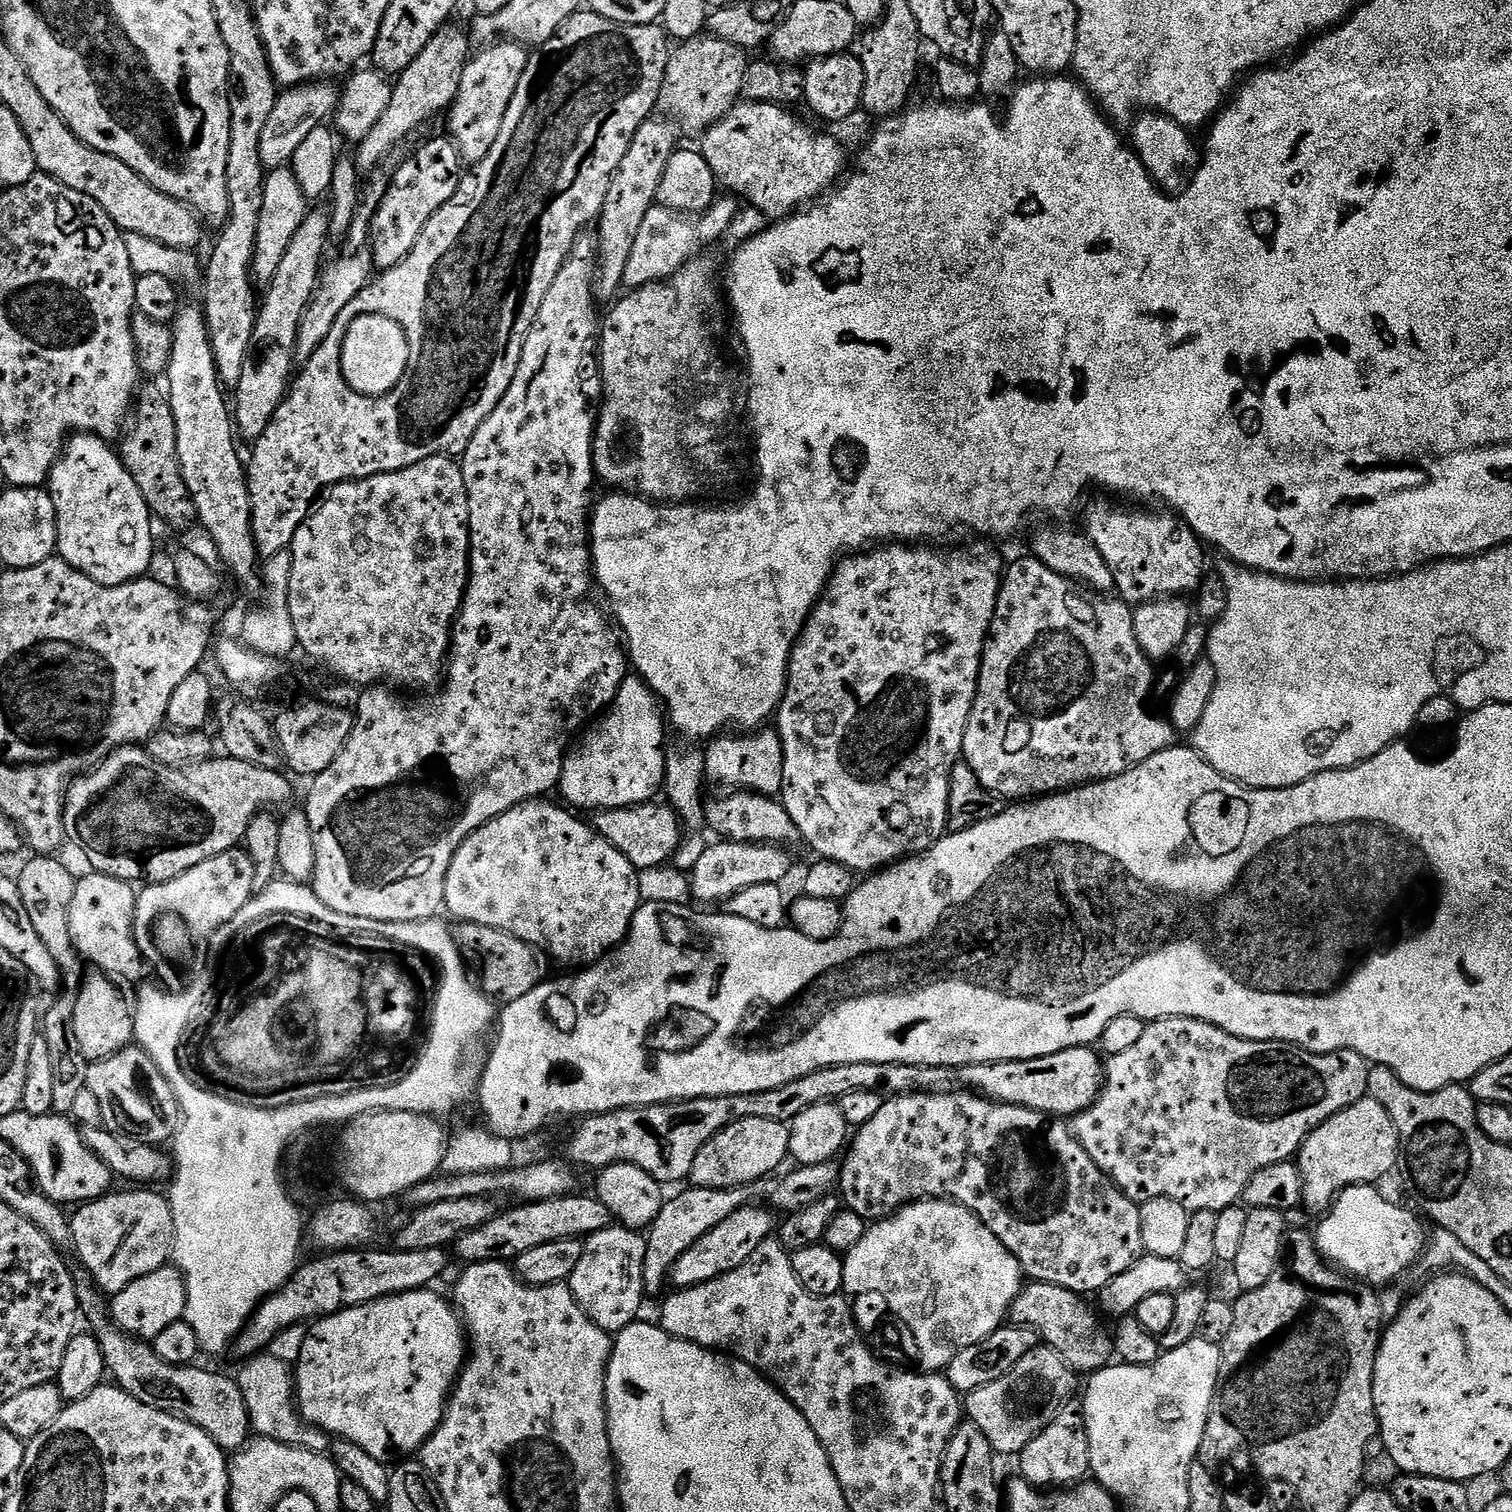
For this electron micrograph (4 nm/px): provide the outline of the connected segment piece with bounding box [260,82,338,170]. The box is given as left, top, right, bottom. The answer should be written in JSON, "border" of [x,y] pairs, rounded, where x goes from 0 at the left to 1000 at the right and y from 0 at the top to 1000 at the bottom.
{"border":[[[207,54],[205,56],[198,56],[196,58],[188,58],[183,64],[183,69],[179,75],[179,79],[176,80],[176,83],[173,86],[173,94],[172,95],[172,104],[175,112],[187,111],[193,105],[193,101],[200,97],[200,93],[202,92],[208,85],[212,84],[214,79],[220,76],[224,68],[224,58],[220,54]]]}

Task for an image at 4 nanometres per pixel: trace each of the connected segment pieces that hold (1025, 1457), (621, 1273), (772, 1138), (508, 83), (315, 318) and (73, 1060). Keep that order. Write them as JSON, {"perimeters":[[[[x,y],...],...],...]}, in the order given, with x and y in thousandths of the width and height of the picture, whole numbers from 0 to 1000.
{"perimeters":[[[[707,927],[702,933],[673,962],[674,976],[688,985],[704,985],[711,983],[721,974],[721,951],[718,948],[717,929]]],[[[403,811],[386,820],[385,833],[380,837],[380,843],[377,843],[374,849],[390,874],[399,881],[407,882],[421,875],[423,870],[421,870],[427,860],[426,835],[428,826],[428,819],[423,814],[412,811]]],[[[491,739],[480,745],[462,761],[455,780],[458,786],[491,786],[517,774],[516,769],[522,767],[522,745],[509,739]]],[[[333,25],[322,30],[317,35],[315,34],[310,39],[306,49],[302,63],[295,74],[297,85],[296,87],[302,94],[305,106],[310,108],[310,106],[310,109],[312,110],[317,108],[319,104],[321,104],[321,102],[324,102],[324,97],[329,94],[332,78],[335,78],[337,65],[340,65],[340,60],[343,60],[345,49],[348,49],[350,36],[350,32],[347,30]]],[[[250,118],[241,121],[239,129],[239,136],[235,139],[235,147],[233,149],[231,149],[231,155],[226,160],[226,164],[228,165],[226,165],[225,170],[220,175],[218,174],[214,178],[212,187],[209,189],[209,194],[207,194],[206,199],[204,201],[204,204],[201,206],[201,210],[197,216],[196,239],[202,239],[206,236],[208,231],[210,231],[210,229],[213,229],[216,221],[218,221],[224,208],[226,208],[226,205],[229,205],[229,202],[231,202],[231,200],[234,200],[235,195],[240,190],[243,190],[247,181],[245,146],[249,136],[252,135],[253,131],[257,127],[257,122],[256,118],[251,119]]],[[[24,565],[21,567],[22,569],[19,569],[14,573],[13,579],[12,579],[11,582],[15,594],[15,599],[17,599],[17,604],[20,604],[20,610],[22,610],[22,615],[25,615],[25,620],[28,620],[28,623],[30,623],[30,628],[33,628],[33,631],[36,631],[36,636],[38,636],[42,650],[48,653],[45,654],[43,653],[39,657],[40,659],[32,665],[32,670],[29,672],[29,680],[28,680],[28,684],[33,692],[34,700],[37,702],[34,735],[45,737],[47,736],[49,731],[49,726],[57,718],[57,710],[59,705],[59,702],[49,694],[48,687],[50,657],[54,650],[54,642],[53,643],[54,635],[46,620],[46,597],[49,597],[51,580],[48,579],[47,575],[41,569],[37,569],[40,567],[36,565]]]]}

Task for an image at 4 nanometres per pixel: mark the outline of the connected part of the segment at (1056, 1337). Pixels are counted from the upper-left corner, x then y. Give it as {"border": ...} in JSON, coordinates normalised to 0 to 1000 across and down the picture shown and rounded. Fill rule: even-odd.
{"border":[[[680,848],[675,851],[675,854],[671,858],[669,865],[667,867],[667,873],[672,877],[679,877],[683,878],[688,883],[688,887],[692,891],[697,892],[712,909],[722,909],[733,904],[737,899],[737,892],[735,891],[735,884],[728,876],[728,871],[726,866],[719,862],[718,858],[714,854],[708,854],[702,851],[696,849],[689,849],[687,848]]]}

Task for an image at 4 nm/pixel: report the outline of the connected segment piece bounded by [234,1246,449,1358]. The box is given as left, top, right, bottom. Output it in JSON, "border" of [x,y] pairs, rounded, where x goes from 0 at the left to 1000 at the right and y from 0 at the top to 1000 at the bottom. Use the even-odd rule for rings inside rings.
{"border":[[[249,825],[212,829],[210,830],[210,833],[206,833],[204,836],[199,835],[189,851],[187,851],[171,863],[156,884],[155,891],[159,891],[161,898],[168,897],[174,895],[181,885],[190,878],[208,874],[229,865],[288,850],[288,847],[296,839],[297,829],[293,825],[256,828],[254,825]]]}

